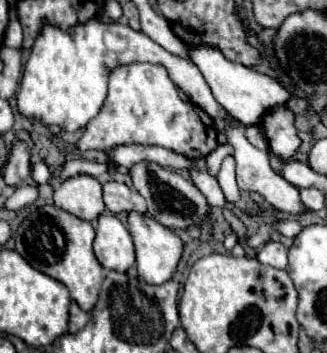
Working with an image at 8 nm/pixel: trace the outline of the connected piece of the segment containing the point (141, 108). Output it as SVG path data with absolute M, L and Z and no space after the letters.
M130 63L112 69L106 101L100 113L86 125L78 149L112 149L132 143L160 145L188 159L202 159L216 149L218 139L212 119L180 95L180 89L172 83L162 65Z

